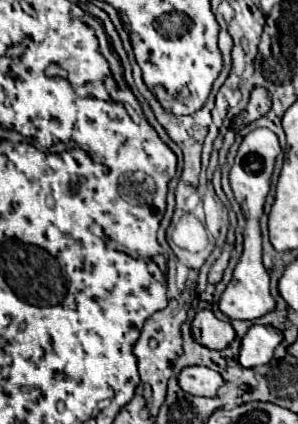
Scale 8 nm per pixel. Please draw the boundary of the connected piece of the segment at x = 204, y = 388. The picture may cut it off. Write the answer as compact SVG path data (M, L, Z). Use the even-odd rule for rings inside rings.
M189 366L181 370L179 386L191 396L215 396L223 386L223 378L207 366Z

